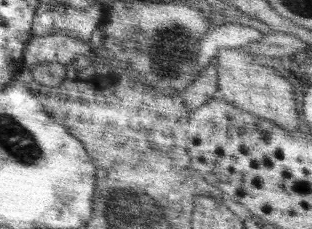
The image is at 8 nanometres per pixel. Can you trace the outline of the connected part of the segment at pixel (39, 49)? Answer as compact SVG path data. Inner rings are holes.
M57 31L53 35L33 36L23 49L23 66L33 69L41 62L74 63L81 55L92 56L92 46L78 41L69 32Z

